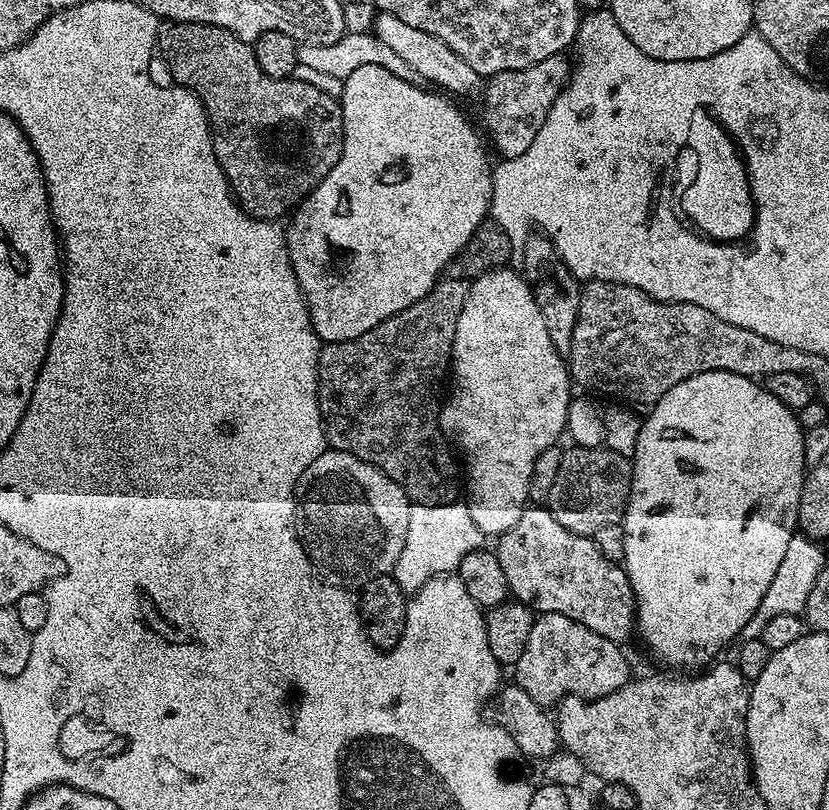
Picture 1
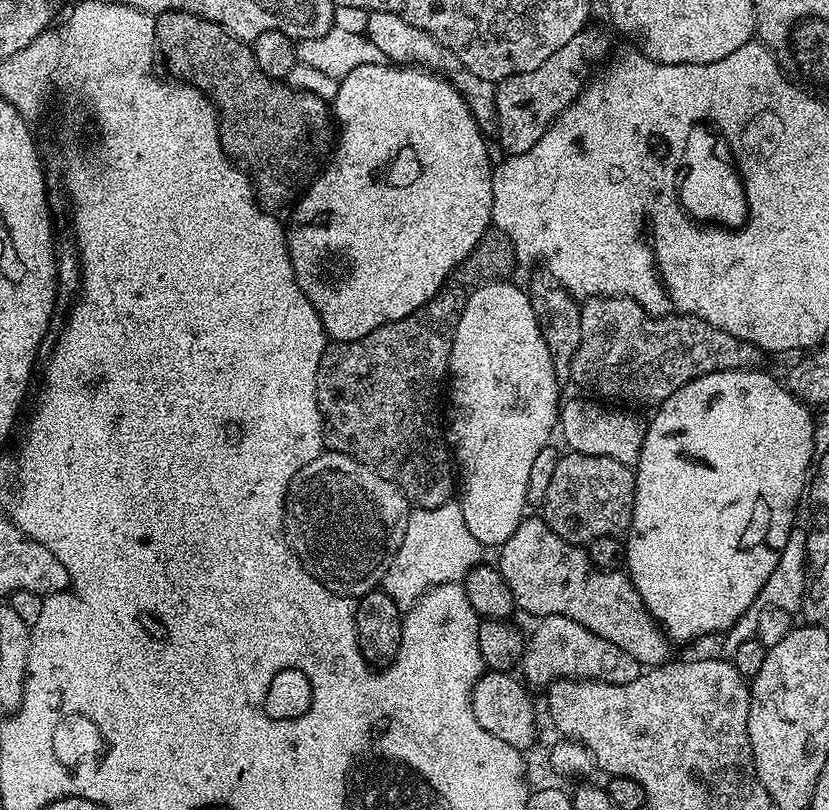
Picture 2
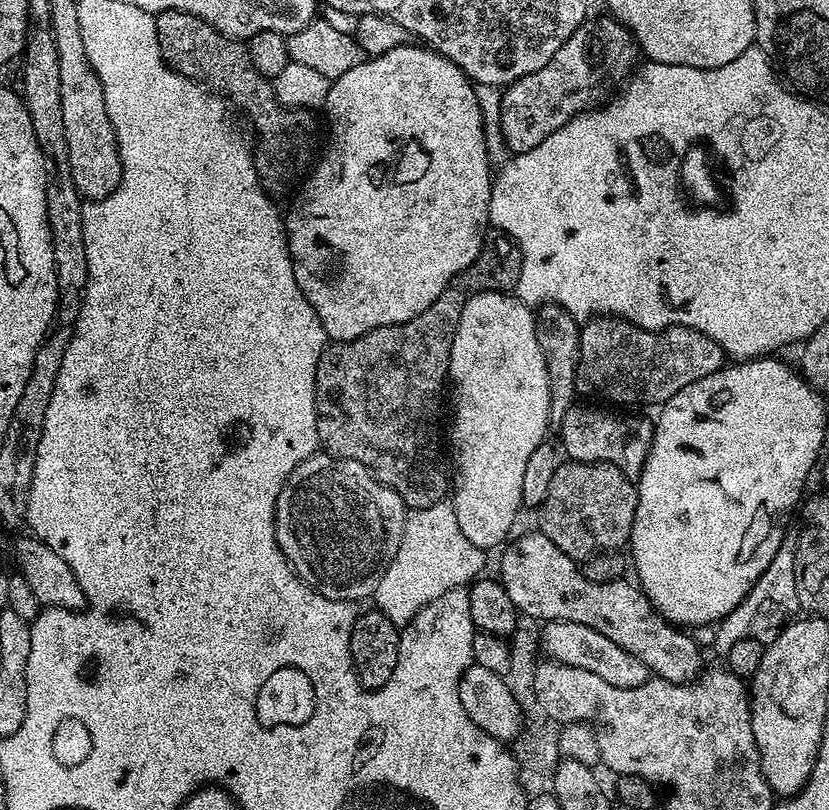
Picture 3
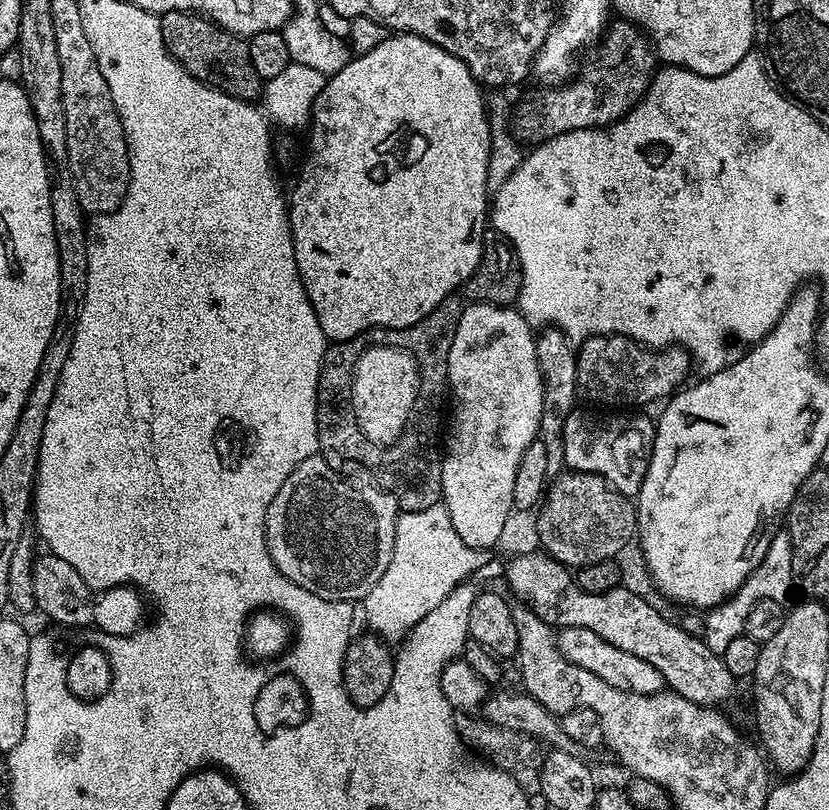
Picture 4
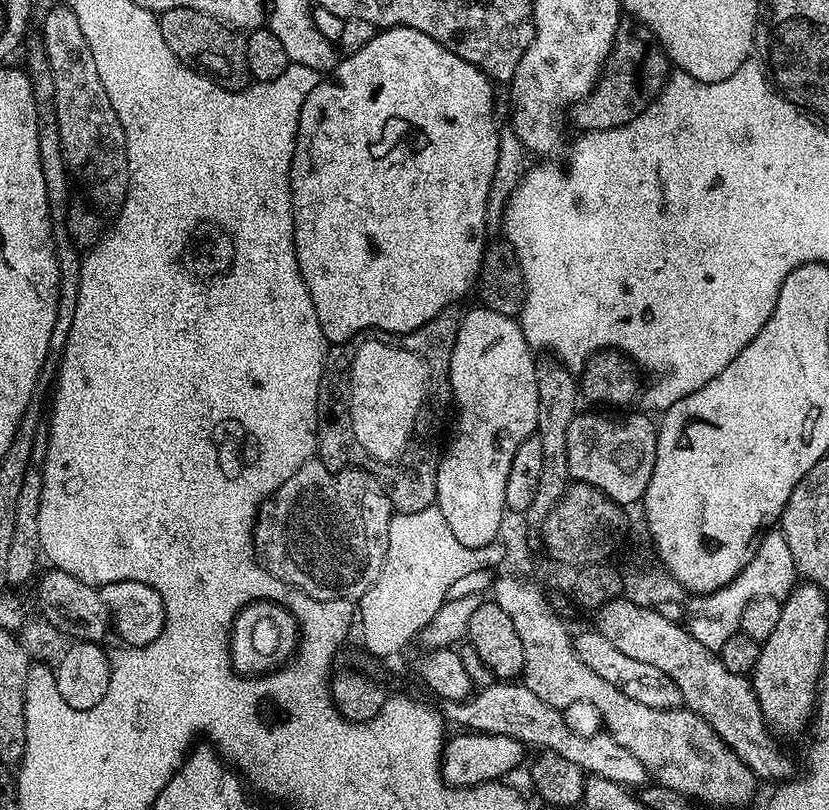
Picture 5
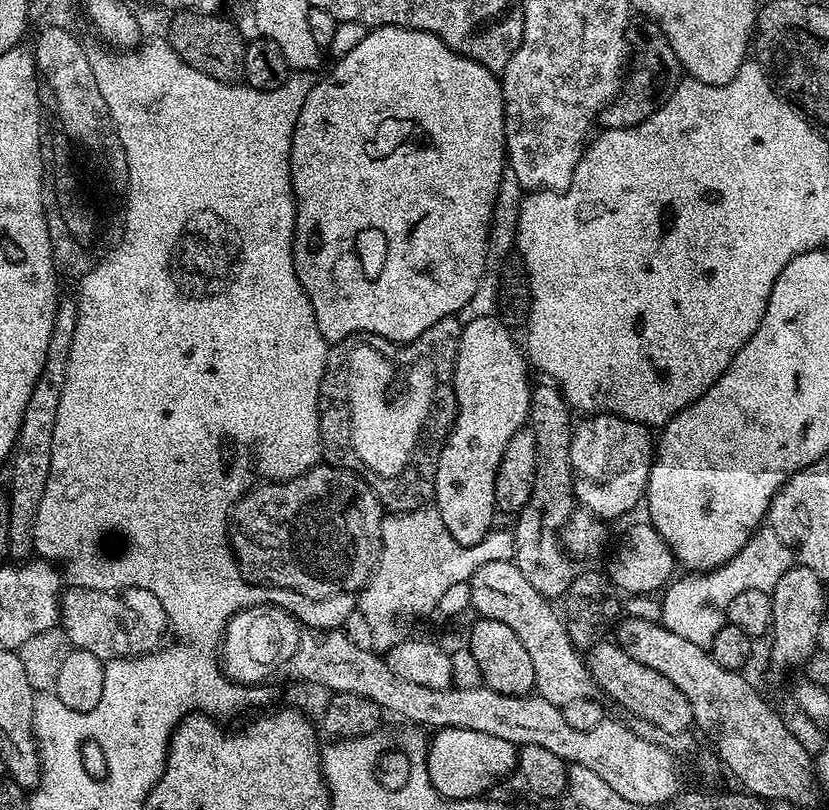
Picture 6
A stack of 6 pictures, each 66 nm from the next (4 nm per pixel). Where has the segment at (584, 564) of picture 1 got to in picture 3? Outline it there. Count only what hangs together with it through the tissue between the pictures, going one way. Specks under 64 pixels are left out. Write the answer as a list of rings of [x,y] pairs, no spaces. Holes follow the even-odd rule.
[[[533,530],[533,532],[526,533],[525,536],[518,537],[516,541],[514,540],[499,553],[501,556],[498,579],[510,594],[510,602],[514,602],[517,613],[530,615],[541,622],[565,620],[566,622],[578,622],[582,626],[590,626],[590,630],[598,630],[598,634],[602,634],[604,637],[610,638],[610,642],[622,646],[622,650],[626,650],[626,654],[634,654],[634,658],[638,658],[638,662],[642,662],[653,677],[670,680],[675,684],[686,684],[695,681],[701,675],[700,655],[702,655],[702,649],[687,631],[669,624],[653,608],[647,596],[635,583],[627,584],[627,579],[624,578],[601,584],[590,582],[585,578],[581,565],[563,553],[558,546],[554,546],[553,542],[550,542],[539,530]]]

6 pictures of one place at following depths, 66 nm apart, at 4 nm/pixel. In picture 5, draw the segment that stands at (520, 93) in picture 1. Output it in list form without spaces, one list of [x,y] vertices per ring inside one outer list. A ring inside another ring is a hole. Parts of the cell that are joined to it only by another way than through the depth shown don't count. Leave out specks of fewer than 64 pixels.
[[[621,30],[616,33],[612,55],[608,57],[606,67],[596,81],[591,96],[572,105],[570,120],[572,116],[581,133],[626,126],[626,122],[634,122],[634,118],[645,112],[648,105],[660,95],[669,75],[670,61],[655,43],[647,44],[642,37]]]

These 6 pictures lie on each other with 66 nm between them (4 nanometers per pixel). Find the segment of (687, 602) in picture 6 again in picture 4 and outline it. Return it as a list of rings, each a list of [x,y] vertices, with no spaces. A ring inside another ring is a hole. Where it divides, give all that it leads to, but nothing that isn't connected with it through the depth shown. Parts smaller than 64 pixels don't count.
[[[780,530],[770,542],[770,546],[766,550],[766,558],[762,558],[762,562],[752,571],[750,578],[746,578],[744,585],[729,600],[716,605],[703,617],[705,629],[702,639],[704,644],[712,652],[722,654],[726,650],[726,646],[730,646],[730,642],[734,642],[734,638],[744,635],[746,614],[750,614],[750,610],[754,610],[754,606],[758,606],[758,602],[763,600],[784,602],[787,601],[786,598],[791,592],[794,592],[792,543],[788,532]]]

